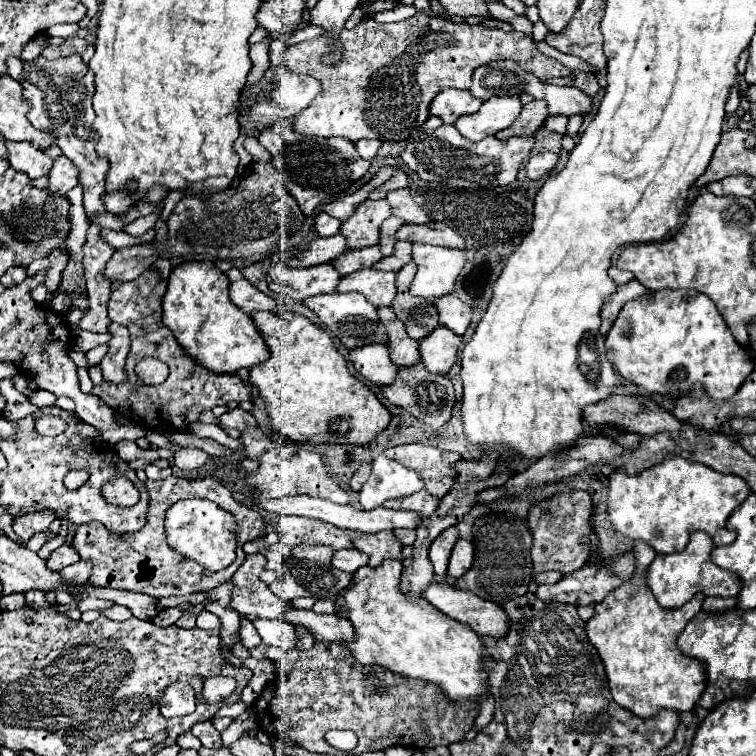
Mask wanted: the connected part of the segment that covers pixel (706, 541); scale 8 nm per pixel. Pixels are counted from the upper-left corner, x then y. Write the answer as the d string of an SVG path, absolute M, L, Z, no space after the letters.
M693 533L689 545L681 553L671 553L671 555L657 555L655 561L647 569L647 581L649 587L659 601L659 605L667 609L675 609L685 605L689 599L693 599L695 593L703 595L715 595L715 597L735 597L741 591L741 581L737 575L729 569L717 567L711 561L711 551L713 551L713 539L707 533Z

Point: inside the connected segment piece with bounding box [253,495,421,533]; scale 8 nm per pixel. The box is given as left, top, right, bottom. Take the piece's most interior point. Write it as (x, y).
(342, 516)

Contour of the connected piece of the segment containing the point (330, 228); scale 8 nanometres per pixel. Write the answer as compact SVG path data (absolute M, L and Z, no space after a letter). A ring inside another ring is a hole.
M321 211L321 213L315 215L313 229L317 231L317 235L321 235L321 237L331 237L331 235L339 233L339 227L341 227L341 221L335 219L335 217L331 217L331 215L327 215L325 211Z

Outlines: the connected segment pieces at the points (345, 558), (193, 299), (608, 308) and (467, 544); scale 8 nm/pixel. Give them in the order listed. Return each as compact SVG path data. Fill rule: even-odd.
M341 549L333 555L333 561L331 565L345 571L345 573L355 573L359 567L367 565L369 563L369 557L357 549Z
M185 261L171 271L163 297L163 323L193 359L219 373L235 373L243 367L259 365L269 357L253 319L231 303L227 275L211 261Z
M629 281L625 285L619 285L619 289L611 297L607 297L601 305L601 329L599 329L601 335L607 335L607 331L611 329L617 313L621 311L621 307L629 299L633 299L637 295L645 295L645 293L649 293L649 289L645 289L639 281Z
M459 539L453 547L449 567L447 567L447 575L457 579L469 571L471 563L473 563L473 543L467 539Z

